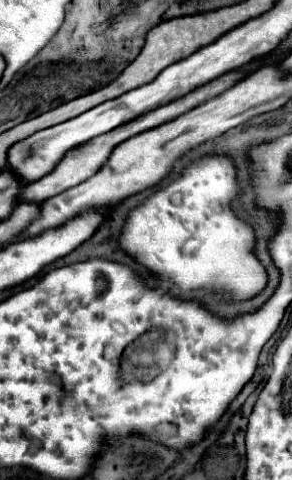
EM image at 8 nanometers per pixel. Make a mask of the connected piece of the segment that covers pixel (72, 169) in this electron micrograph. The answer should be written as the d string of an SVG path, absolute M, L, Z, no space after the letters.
M249 65L247 71L241 71L241 69L229 71L229 73L221 75L221 77L217 77L217 79L213 79L211 83L207 83L207 85L203 85L203 87L191 91L189 95L185 95L185 97L181 97L181 99L175 99L175 101L171 101L171 103L167 103L167 105L163 105L163 107L157 107L155 111L149 111L149 113L145 113L145 115L141 115L141 117L137 117L137 119L133 119L133 121L129 121L129 123L123 123L121 127L117 127L117 129L113 129L113 131L109 131L109 133L103 133L103 135L99 135L99 137L95 137L95 139L91 139L91 141L87 141L87 143L83 143L83 145L79 145L79 147L73 147L71 151L65 153L65 157L61 159L61 163L59 163L49 175L45 175L45 177L41 177L41 179L37 179L37 181L33 181L33 183L29 183L29 185L23 187L23 193L21 193L21 197L19 197L19 203L25 203L25 201L43 203L43 201L49 199L49 197L53 197L53 195L57 195L57 193L61 193L61 191L67 191L69 187L75 187L75 185L83 183L85 179L93 177L93 175L101 169L101 165L105 165L105 161L109 159L109 153L113 153L113 147L117 147L119 143L123 143L125 139L131 139L133 135L137 135L137 133L141 133L141 131L149 131L149 129L161 125L161 123L169 123L169 121L177 119L177 115L183 115L185 111L191 111L193 107L197 107L197 105L201 105L201 103L205 103L205 101L209 101L209 99L213 99L213 97L225 93L227 89L231 89L231 87L235 87L237 83L241 83L243 79L247 79L247 77L251 75L251 69L253 69L253 67Z

